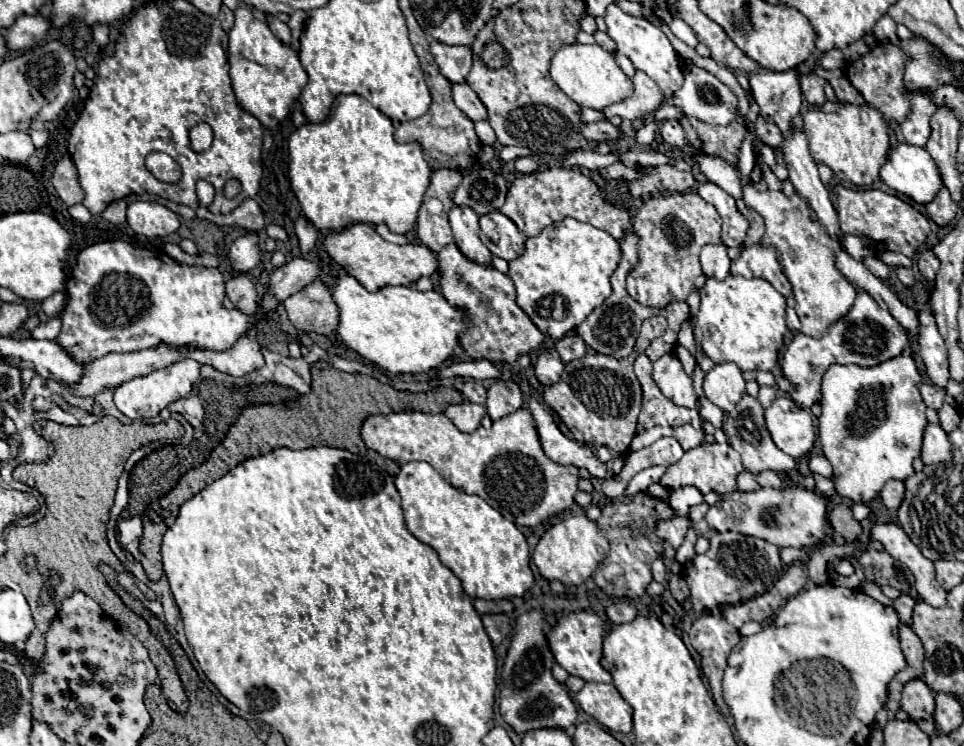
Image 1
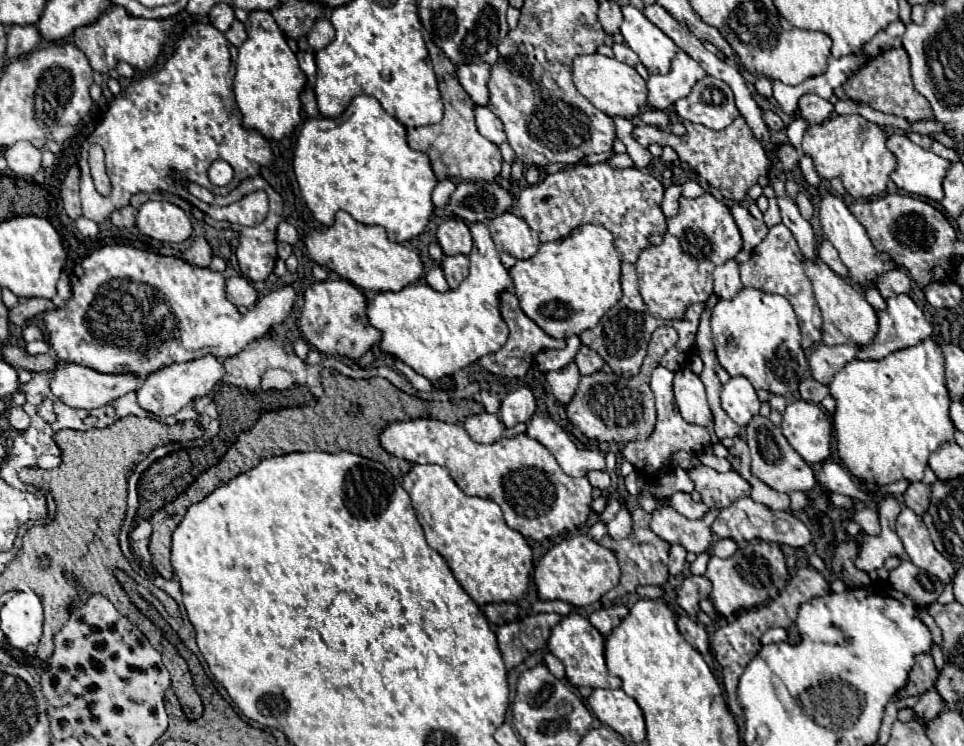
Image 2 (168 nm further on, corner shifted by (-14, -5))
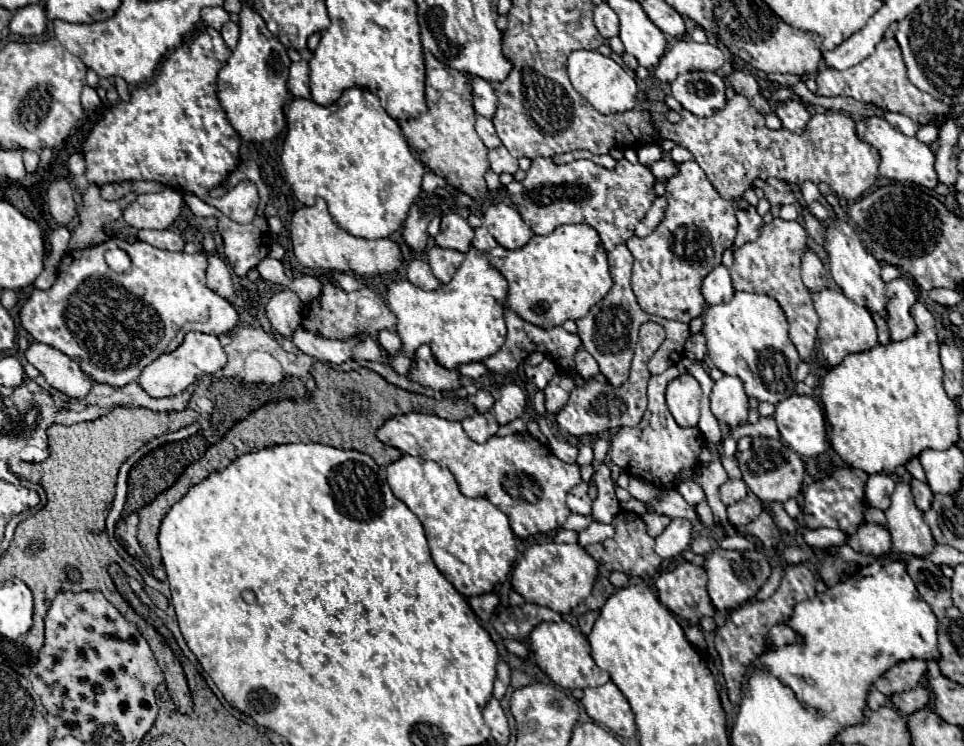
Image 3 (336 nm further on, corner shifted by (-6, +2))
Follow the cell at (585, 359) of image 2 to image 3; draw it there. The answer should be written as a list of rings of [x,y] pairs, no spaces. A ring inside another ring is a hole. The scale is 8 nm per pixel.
[[[580,349],[580,351],[576,353],[576,371],[578,371],[584,379],[594,379],[594,377],[600,373],[596,359],[594,359],[586,349]]]

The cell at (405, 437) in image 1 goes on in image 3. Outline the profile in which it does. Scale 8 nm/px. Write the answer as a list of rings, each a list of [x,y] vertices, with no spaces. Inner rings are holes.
[[[398,415],[388,419],[376,435],[382,443],[400,449],[406,455],[432,459],[438,465],[448,467],[466,497],[486,497],[490,503],[500,507],[502,513],[508,515],[516,537],[530,537],[536,533],[562,529],[566,517],[570,515],[566,493],[578,485],[578,481],[582,481],[578,465],[560,461],[546,445],[534,437],[492,437],[480,445],[464,433],[458,421],[448,421],[438,415]]]

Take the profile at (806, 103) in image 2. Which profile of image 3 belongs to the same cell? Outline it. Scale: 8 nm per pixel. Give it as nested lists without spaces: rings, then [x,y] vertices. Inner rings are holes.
[[[786,101],[776,109],[776,115],[782,121],[782,127],[792,133],[802,133],[806,129],[806,123],[810,119],[808,109],[798,101]]]

